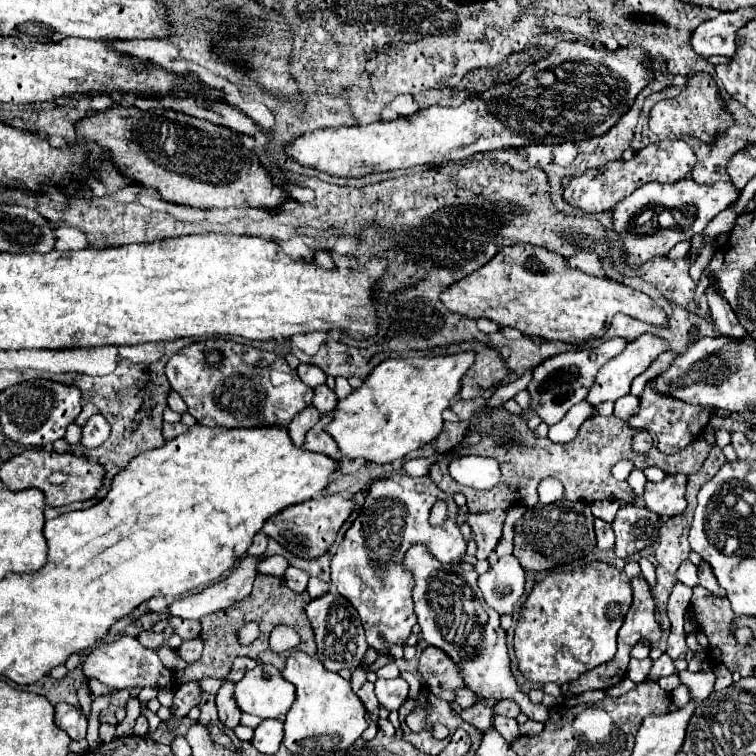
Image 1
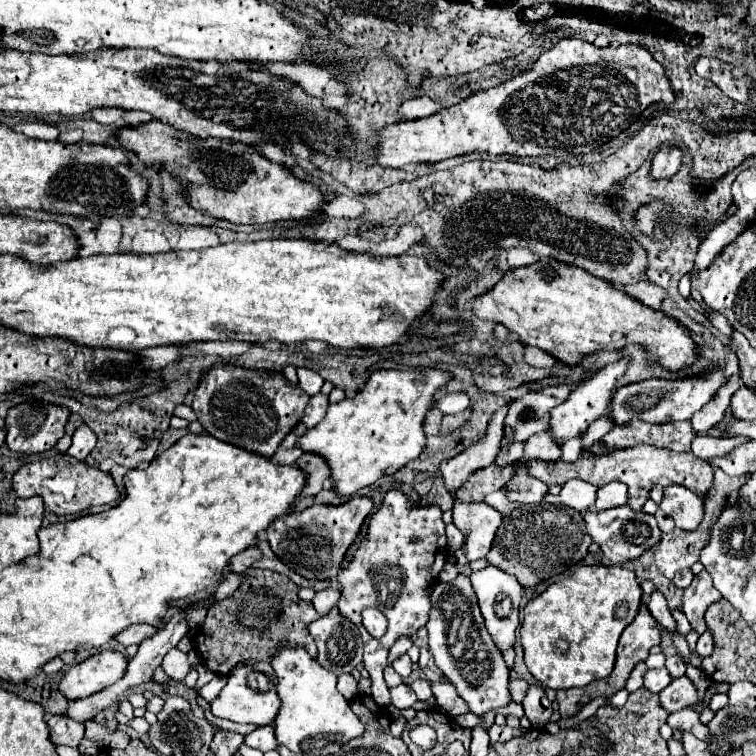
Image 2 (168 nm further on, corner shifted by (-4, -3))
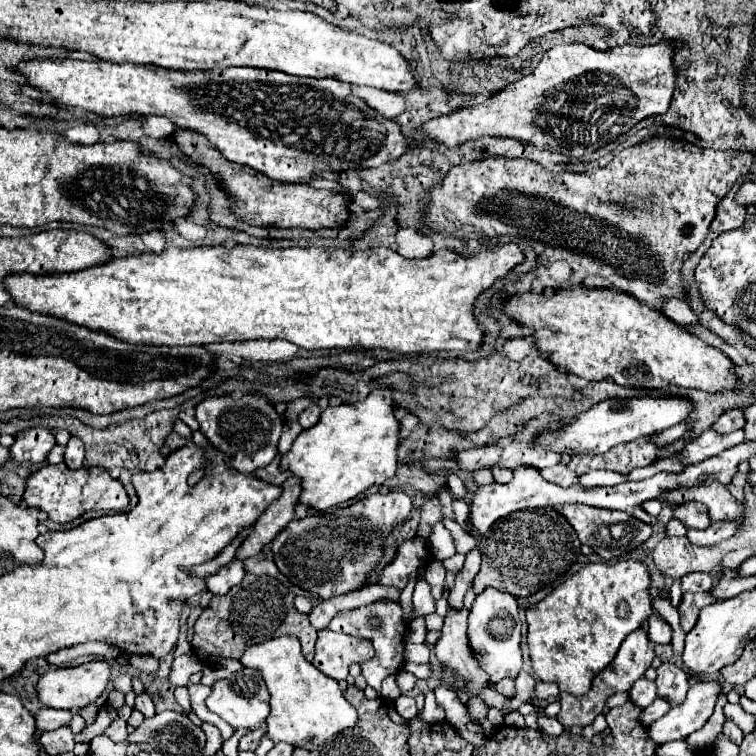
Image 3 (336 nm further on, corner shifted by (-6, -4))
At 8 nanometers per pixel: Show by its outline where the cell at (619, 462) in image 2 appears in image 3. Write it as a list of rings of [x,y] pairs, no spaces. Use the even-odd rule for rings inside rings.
[[[717,482],[699,486],[697,490],[673,490],[673,494],[665,494],[663,500],[675,504],[699,500],[709,506],[709,518],[713,522],[739,522],[743,514],[743,504],[737,504],[731,492]]]

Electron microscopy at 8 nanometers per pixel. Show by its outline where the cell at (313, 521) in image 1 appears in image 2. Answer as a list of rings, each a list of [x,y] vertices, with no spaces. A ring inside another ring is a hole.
[[[353,497],[341,505],[323,505],[315,503],[305,511],[291,511],[283,517],[277,517],[267,527],[267,539],[273,553],[295,573],[307,579],[335,579],[345,551],[357,537],[363,519],[371,513],[373,501],[369,497]],[[325,539],[325,547],[323,547]]]

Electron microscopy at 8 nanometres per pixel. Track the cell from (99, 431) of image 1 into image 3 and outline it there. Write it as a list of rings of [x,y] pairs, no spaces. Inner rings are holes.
[[[71,438],[65,446],[65,464],[75,470],[75,468],[81,468],[85,464],[85,448],[83,448],[83,442],[79,438]]]

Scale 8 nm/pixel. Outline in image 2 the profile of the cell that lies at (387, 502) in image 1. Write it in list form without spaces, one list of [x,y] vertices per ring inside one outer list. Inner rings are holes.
[[[389,489],[383,497],[381,507],[371,515],[367,533],[359,543],[351,563],[337,575],[337,583],[341,589],[337,607],[361,631],[365,643],[363,663],[373,681],[371,697],[377,705],[389,705],[389,687],[383,679],[389,649],[399,637],[415,635],[417,629],[427,623],[427,613],[431,605],[429,593],[433,585],[439,581],[437,577],[445,563],[447,537],[441,507],[435,503],[413,503],[401,489]],[[367,607],[379,609],[389,621],[389,629],[381,639],[371,637],[367,629],[361,625],[361,611]]]

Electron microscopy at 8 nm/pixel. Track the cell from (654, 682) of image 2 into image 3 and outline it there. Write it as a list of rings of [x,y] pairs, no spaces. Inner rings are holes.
[[[639,678],[631,690],[629,690],[629,702],[633,702],[637,708],[647,708],[657,696],[657,688],[655,688],[655,682],[651,680],[645,680],[645,678]]]

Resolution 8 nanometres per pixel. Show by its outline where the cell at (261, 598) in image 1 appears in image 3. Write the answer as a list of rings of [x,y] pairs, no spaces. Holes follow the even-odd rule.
[[[245,574],[243,582],[233,586],[233,590],[229,594],[225,594],[221,598],[211,598],[209,606],[195,622],[193,638],[191,638],[191,646],[195,648],[195,654],[199,656],[199,660],[205,666],[215,668],[221,658],[241,658],[241,654],[251,644],[259,644],[259,642],[265,642],[275,636],[293,634],[301,640],[303,654],[311,662],[313,650],[315,650],[315,640],[317,640],[317,630],[309,624],[305,614],[295,610],[293,598],[295,598],[295,594],[291,590],[287,590],[273,576]]]

